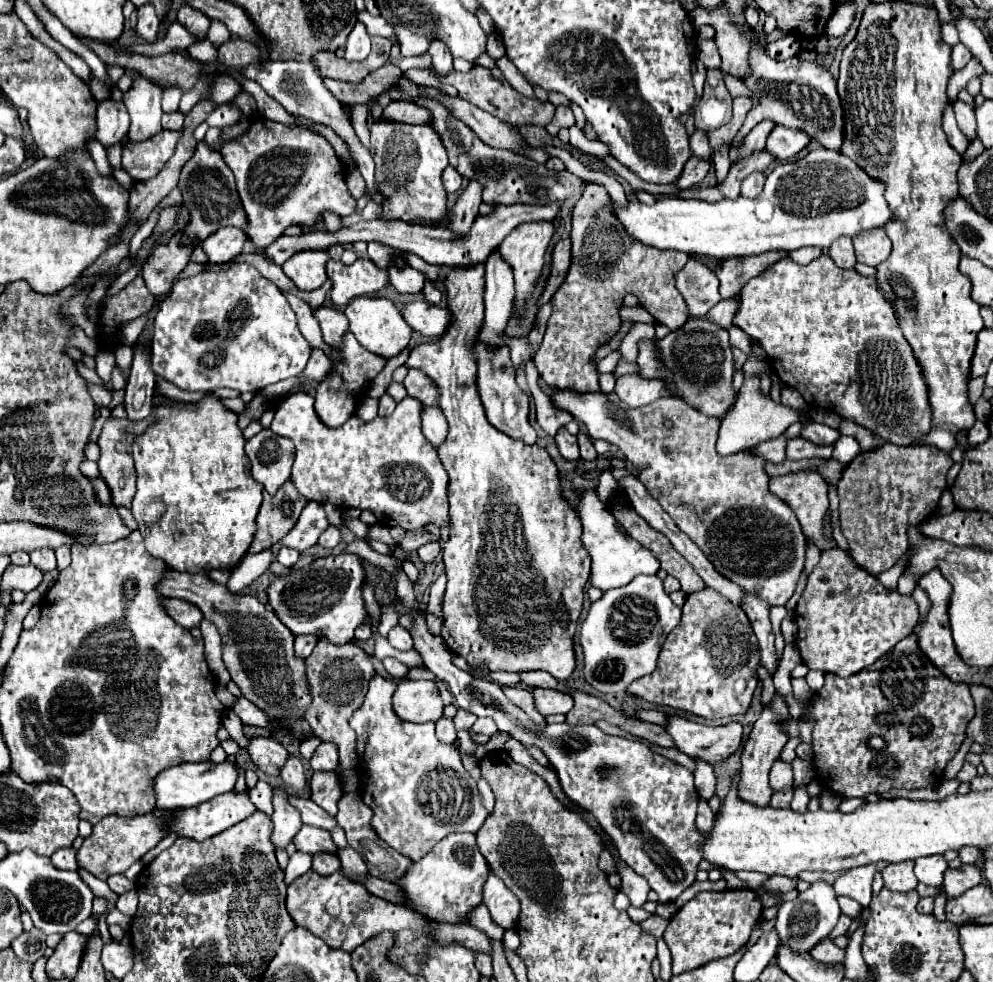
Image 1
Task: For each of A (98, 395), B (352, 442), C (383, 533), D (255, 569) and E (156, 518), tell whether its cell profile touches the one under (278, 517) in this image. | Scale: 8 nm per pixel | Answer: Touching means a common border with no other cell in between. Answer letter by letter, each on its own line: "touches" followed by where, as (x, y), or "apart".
A: apart
B: touches (298, 490)
C: apart
D: touches (259, 552)
E: touches (255, 522)

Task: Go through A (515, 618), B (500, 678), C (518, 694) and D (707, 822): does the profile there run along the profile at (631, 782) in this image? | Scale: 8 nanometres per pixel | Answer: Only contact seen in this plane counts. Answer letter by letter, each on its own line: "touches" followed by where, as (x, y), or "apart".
A: touches (445, 645)
B: touches (494, 682)
C: touches (520, 708)
D: touches (696, 817)

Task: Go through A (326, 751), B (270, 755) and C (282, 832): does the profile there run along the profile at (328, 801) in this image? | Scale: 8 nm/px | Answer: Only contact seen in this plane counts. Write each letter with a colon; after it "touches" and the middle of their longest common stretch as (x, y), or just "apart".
A: touches (324, 770)
B: apart
C: apart

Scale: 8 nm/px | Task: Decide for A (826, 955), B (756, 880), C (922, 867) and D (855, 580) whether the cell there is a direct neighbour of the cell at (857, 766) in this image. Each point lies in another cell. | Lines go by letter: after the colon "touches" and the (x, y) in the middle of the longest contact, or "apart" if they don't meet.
A: apart
B: apart
C: apart
D: touches (869, 665)

